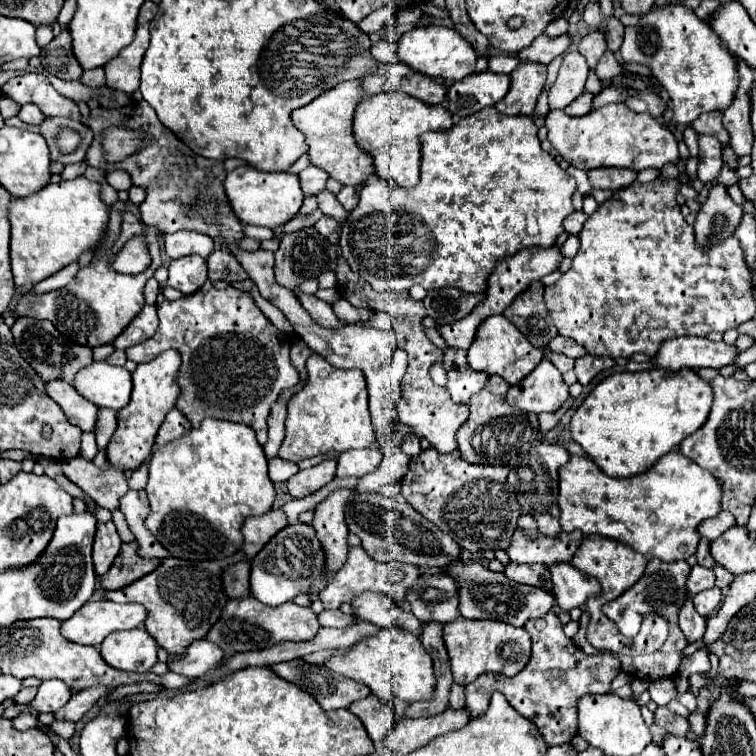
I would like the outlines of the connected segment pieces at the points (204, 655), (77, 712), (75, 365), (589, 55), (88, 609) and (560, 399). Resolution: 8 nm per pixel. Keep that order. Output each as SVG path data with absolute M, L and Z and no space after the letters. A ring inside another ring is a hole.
M195 640L187 648L187 652L169 656L167 666L169 670L181 676L201 678L201 676L207 676L211 670L215 670L221 664L221 660L223 660L223 650L219 650L219 646L207 640Z
M97 686L91 690L81 690L71 696L71 700L55 712L55 720L67 720L67 722L79 722L81 716L99 700L105 698L109 692L105 686Z
M17 318L11 326L11 332L19 354L25 362L31 364L31 368L41 376L43 382L49 382L51 378L61 378L71 384L75 374L93 362L91 348L69 342L55 330L55 326L51 326L51 322L39 322L35 318Z
M591 32L579 42L579 52L587 58L587 66L595 68L603 52L607 50L605 46L605 36L601 32Z
M91 600L75 618L61 622L61 634L75 644L101 646L103 638L115 630L143 628L145 610L139 604L115 604L111 600Z
M547 356L523 382L519 382L519 386L511 386L507 392L507 402L527 414L557 412L567 398L569 386Z

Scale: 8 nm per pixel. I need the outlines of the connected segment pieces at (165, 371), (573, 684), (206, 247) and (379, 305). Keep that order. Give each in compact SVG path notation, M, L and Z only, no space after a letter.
M167 350L159 354L155 360L137 364L133 372L133 392L127 406L123 406L117 412L117 430L111 436L111 442L107 446L107 462L123 472L139 468L147 456L153 452L155 436L165 420L165 414L175 406L175 400L179 398L181 390L177 384L177 370L181 366L181 358L177 350Z
M549 610L545 616L525 624L533 640L533 652L529 664L513 678L503 674L481 674L475 682L465 686L467 710L473 716L483 714L489 706L489 698L495 690L505 694L507 702L527 720L531 720L547 746L567 744L577 734L577 702L585 694L609 694L613 678L621 672L621 662L613 654L589 656L579 650L571 638L563 634L559 616Z
M179 230L173 234L165 234L165 252L171 258L183 258L183 256L191 256L191 254L207 258L213 252L213 248L215 248L213 240L199 232Z
M343 258L337 260L335 274L337 274L337 290L345 300L349 300L357 308L385 310L393 320L393 328L395 328L395 334L397 334L399 348L405 350L405 354L409 358L407 372L405 372L405 376L401 380L403 396L397 402L399 420L405 426L409 426L417 436L425 438L435 450L439 450L443 454L455 450L457 448L455 434L457 434L459 426L469 418L469 408L465 404L453 402L447 388L435 386L431 376L429 376L429 366L443 358L443 350L439 350L425 334L423 318L427 316L427 310L425 310L423 302L411 300L409 292L383 292L383 294L375 292L363 278L359 278L359 274L351 272L351 268L347 266L347 262Z

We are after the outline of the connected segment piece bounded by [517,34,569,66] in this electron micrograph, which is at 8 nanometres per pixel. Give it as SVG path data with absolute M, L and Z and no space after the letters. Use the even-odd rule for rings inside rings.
M539 36L531 46L523 48L517 58L525 62L539 62L539 64L549 64L555 56L565 54L569 46L569 36L559 36L559 38L549 38L549 36Z

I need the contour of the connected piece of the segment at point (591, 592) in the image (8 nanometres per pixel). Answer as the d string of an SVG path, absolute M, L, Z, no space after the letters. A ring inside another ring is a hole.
M571 564L567 566L549 566L553 582L555 582L555 600L561 606L561 610L573 610L585 606L585 602L593 596L601 594L601 586L597 580L587 578L579 570L575 570Z

